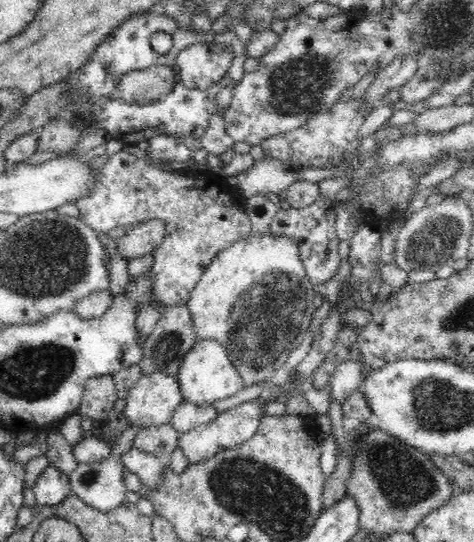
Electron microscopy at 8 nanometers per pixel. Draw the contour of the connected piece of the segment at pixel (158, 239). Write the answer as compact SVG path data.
M148 220L142 224L126 228L124 235L116 238L118 256L125 260L150 253L166 238L166 224L162 220Z

